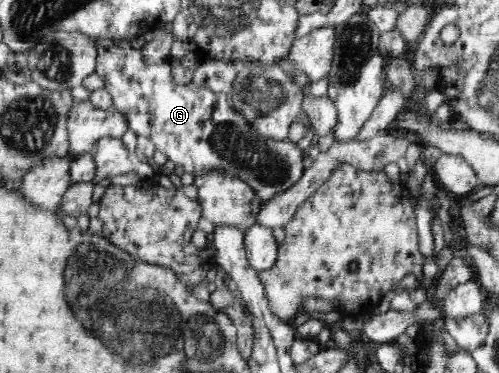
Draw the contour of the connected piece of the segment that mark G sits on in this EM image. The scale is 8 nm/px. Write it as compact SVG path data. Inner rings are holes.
M104 37L92 38L96 45L95 72L102 78L105 89L110 93L112 107L124 116L128 123L127 128L137 135L150 138L155 145L155 151L168 156L168 160L176 166L182 167L185 173L200 174L208 170L228 170L235 176L240 176L256 189L261 204L281 190L290 188L300 180L304 173L303 154L297 144L289 140L274 143L258 137L252 131L248 121L229 106L228 94L225 92L212 92L207 88L196 86L193 82L186 86L178 86L171 79L171 65L164 62L162 65L148 65L144 62L141 49L133 48L128 39L109 39Z

